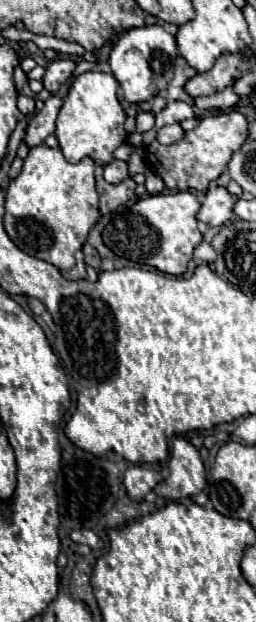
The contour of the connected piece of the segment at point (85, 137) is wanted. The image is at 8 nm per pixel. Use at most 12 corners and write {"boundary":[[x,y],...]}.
{"boundary":[[74,78],[56,120],[68,162],[114,160],[128,138],[116,78]]}

